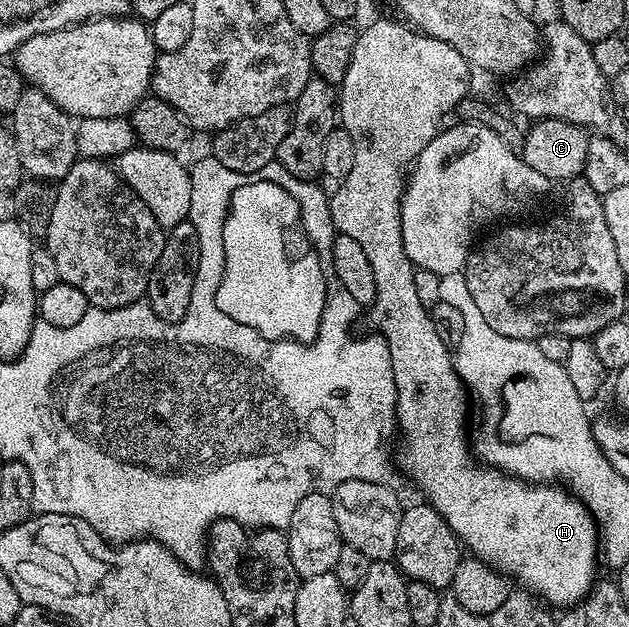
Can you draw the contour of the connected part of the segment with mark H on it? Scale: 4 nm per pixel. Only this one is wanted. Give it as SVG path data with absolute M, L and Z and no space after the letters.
M381 18L378 22L371 23L366 30L362 29L358 33L355 52L351 52L351 62L347 64L347 72L343 76L341 83L339 83L339 126L340 129L347 132L347 136L351 136L351 140L355 144L355 164L351 164L351 172L347 172L347 176L340 179L338 186L341 187L334 194L331 194L329 198L329 215L331 216L334 227L340 233L354 239L363 248L363 253L367 255L367 261L371 264L371 272L375 272L375 300L368 314L370 313L369 318L373 321L375 328L373 330L380 337L387 340L387 348L391 352L391 368L395 376L393 387L397 390L395 426L398 431L401 429L405 433L401 438L402 463L400 462L400 465L403 467L403 470L403 465L405 465L406 472L421 485L422 492L429 497L426 498L428 505L434 506L439 512L439 516L443 516L443 520L447 520L447 524L453 530L453 535L460 538L462 547L472 557L480 558L481 561L493 567L494 570L500 570L502 574L508 576L510 579L516 580L518 578L521 581L518 583L524 589L532 592L538 599L544 600L550 607L561 606L560 608L568 608L575 606L595 585L593 573L597 570L597 562L599 566L599 527L596 519L593 518L592 513L585 506L584 502L570 493L564 485L525 482L521 478L513 477L512 474L506 474L494 467L479 464L474 451L471 449L470 439L469 442L465 439L465 413L469 410L469 402L471 406L470 395L467 393L465 383L461 381L460 376L456 372L451 351L443 344L443 340L439 340L439 336L435 332L432 313L423 308L423 304L419 301L419 296L415 292L415 276L413 275L415 267L413 261L409 259L407 252L403 248L403 232L401 231L403 175L406 173L410 163L421 153L421 150L427 148L427 144L431 144L434 136L441 133L443 123L446 121L444 118L448 114L452 115L456 111L457 105L470 93L469 73L471 73L471 67L466 58L459 56L459 52L455 52L455 48L451 48L451 44L443 44L443 40L435 40L431 36L413 29L412 26L406 24L404 21L396 21L388 22L387 19Z

